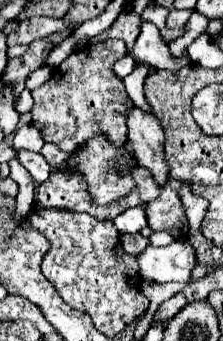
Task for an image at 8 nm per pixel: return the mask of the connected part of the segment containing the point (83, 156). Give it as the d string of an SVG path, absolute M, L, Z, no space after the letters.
M99 134L99 136L89 138L89 142L85 142L85 146L79 146L79 150L75 150L65 160L61 170L69 170L69 172L83 176L87 182L87 190L97 206L111 206L113 202L119 202L121 198L125 198L127 194L133 192L131 170L135 166L137 166L137 162L133 160L131 148L127 148L127 146L117 148L117 146L113 146L113 142L109 142L105 138L105 134Z

